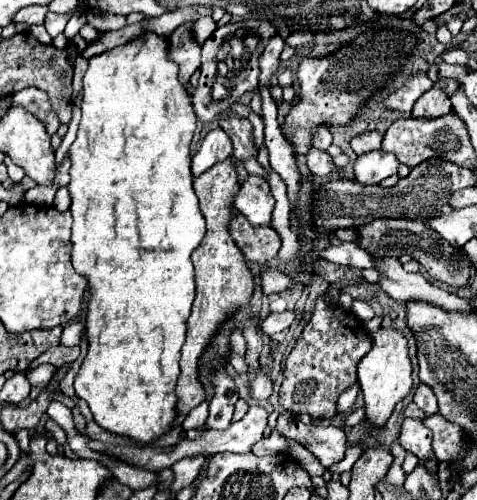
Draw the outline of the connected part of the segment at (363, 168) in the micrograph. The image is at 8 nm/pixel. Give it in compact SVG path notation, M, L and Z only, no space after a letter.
M384 151L364 153L354 163L356 181L362 185L378 185L382 179L394 175L396 171L398 171L396 155Z

